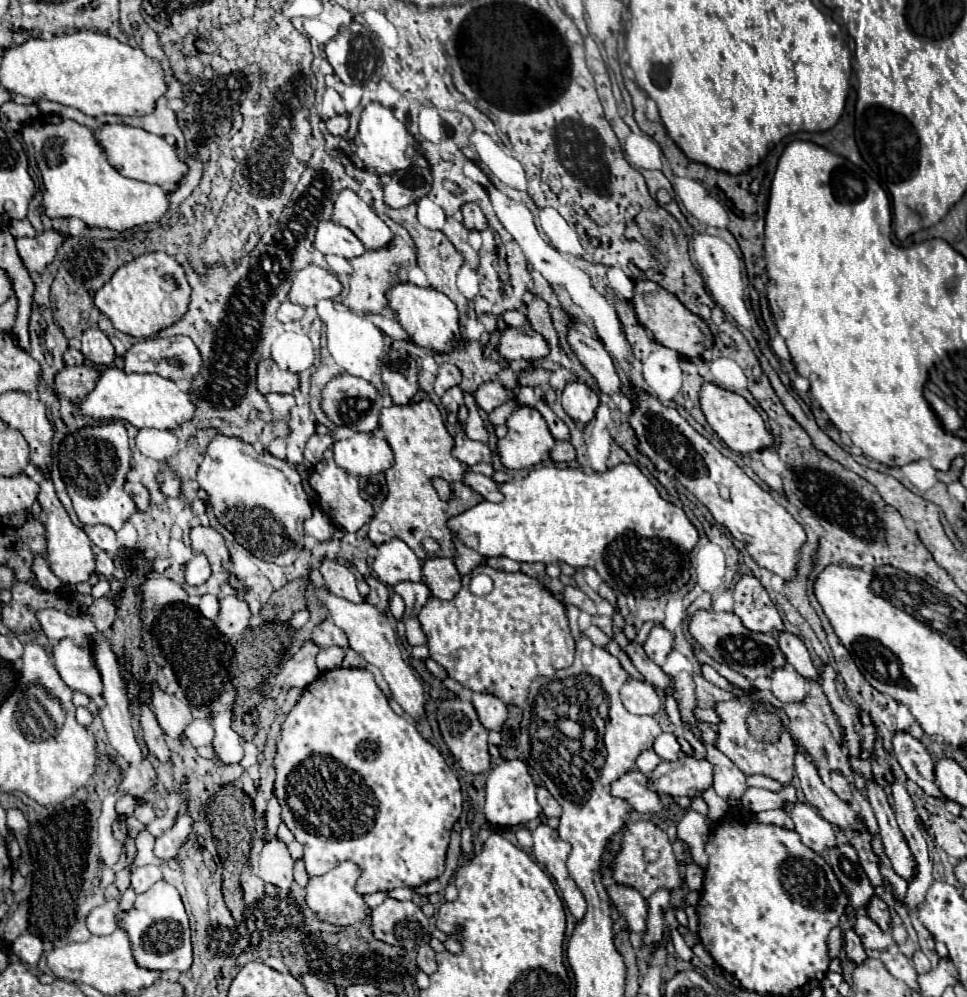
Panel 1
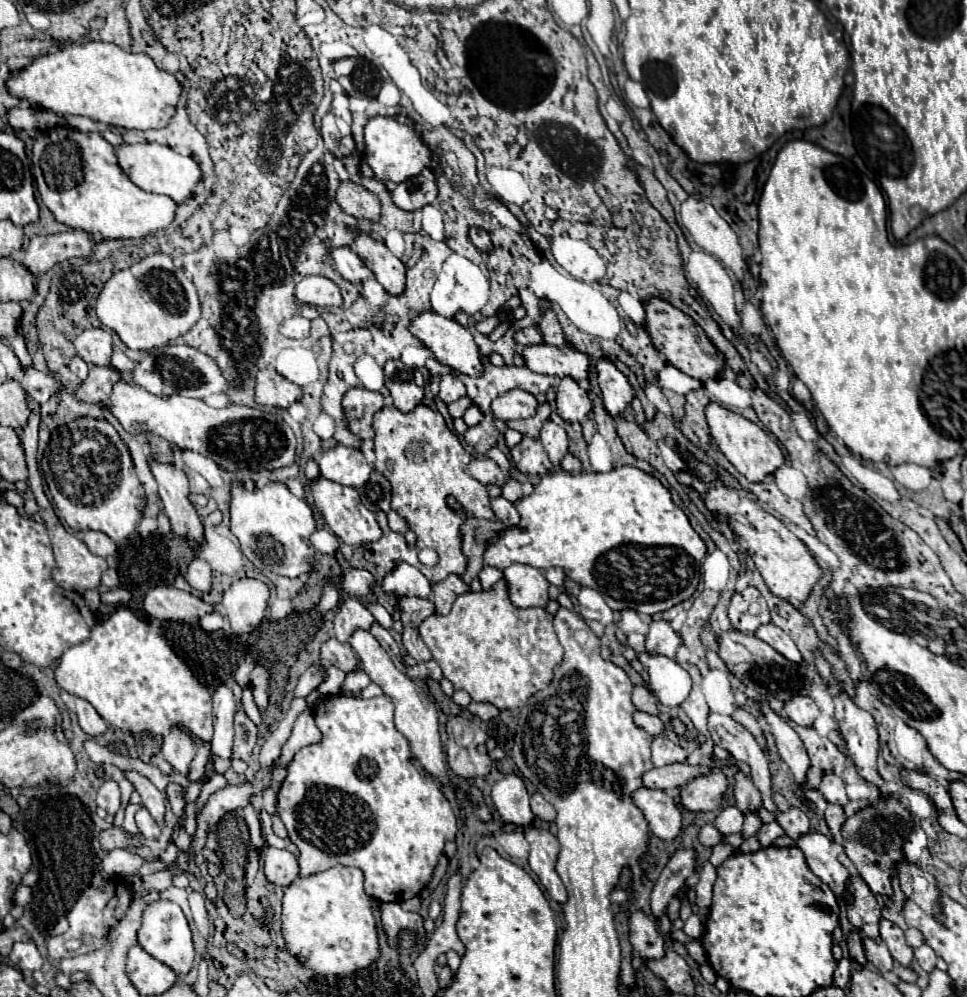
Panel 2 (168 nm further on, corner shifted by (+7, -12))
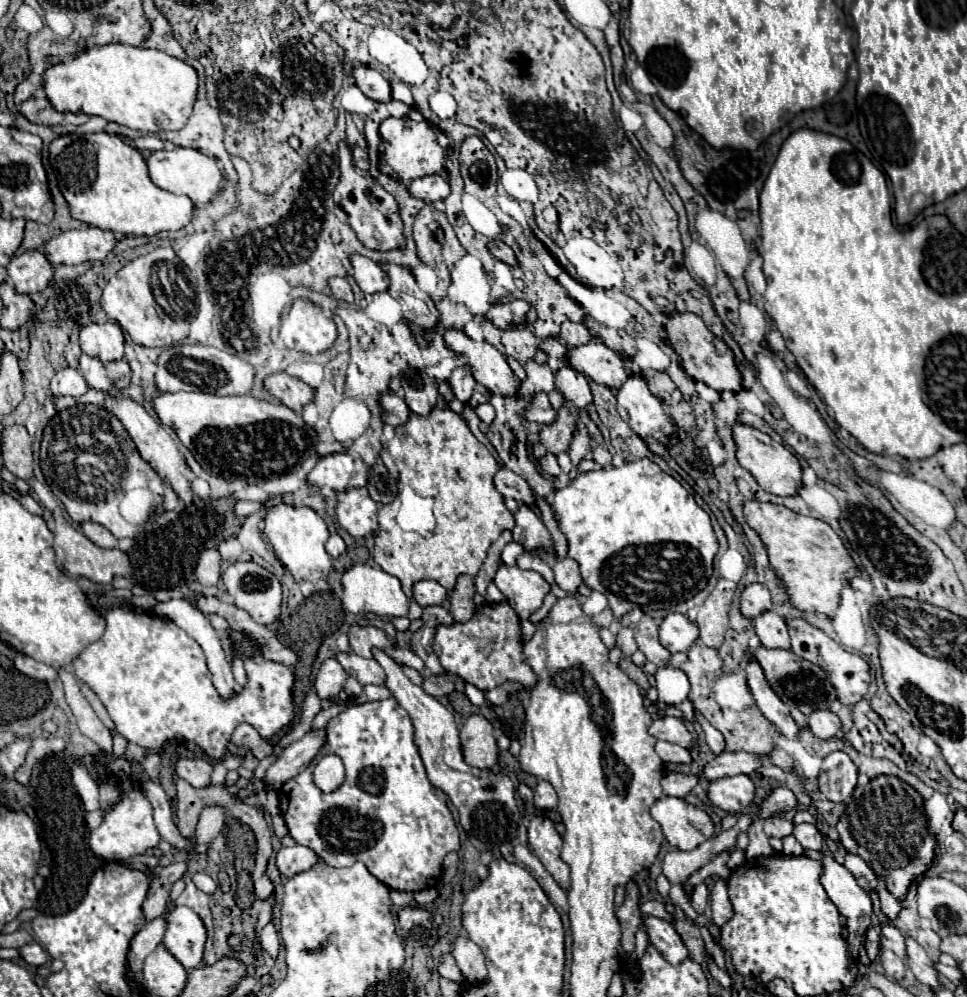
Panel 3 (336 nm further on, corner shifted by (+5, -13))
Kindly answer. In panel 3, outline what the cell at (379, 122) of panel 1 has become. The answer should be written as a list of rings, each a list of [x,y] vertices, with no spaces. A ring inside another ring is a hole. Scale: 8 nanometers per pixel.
[[[388,117],[380,125],[380,137],[386,141],[384,147],[386,165],[390,165],[394,169],[394,175],[404,183],[410,183],[418,177],[434,175],[444,167],[446,153],[436,141],[436,131],[426,121],[414,123],[408,117],[400,117],[400,119]]]

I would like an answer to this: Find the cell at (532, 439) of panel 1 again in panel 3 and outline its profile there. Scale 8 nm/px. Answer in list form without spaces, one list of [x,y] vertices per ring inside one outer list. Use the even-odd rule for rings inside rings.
[[[546,453],[544,457],[540,457],[540,459],[538,459],[538,463],[540,463],[540,467],[542,467],[544,475],[558,477],[558,475],[562,473],[562,471],[560,471],[560,467],[558,467],[558,463],[556,463],[556,457],[554,457],[552,453]]]

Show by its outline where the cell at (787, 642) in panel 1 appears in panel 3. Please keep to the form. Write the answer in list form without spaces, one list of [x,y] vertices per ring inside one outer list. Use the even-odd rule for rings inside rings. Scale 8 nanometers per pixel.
[[[766,611],[760,617],[756,617],[754,629],[764,647],[780,647],[780,649],[788,649],[788,651],[792,649],[788,627],[786,627],[784,619],[780,615],[776,615],[774,611]]]

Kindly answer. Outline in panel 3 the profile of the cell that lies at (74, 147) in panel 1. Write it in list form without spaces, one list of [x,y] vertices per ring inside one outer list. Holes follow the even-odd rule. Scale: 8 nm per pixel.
[[[68,133],[48,145],[46,165],[54,171],[58,189],[68,203],[72,219],[90,227],[122,235],[156,235],[160,231],[178,231],[192,219],[192,201],[184,195],[168,193],[156,187],[146,169],[142,153],[126,145],[118,135],[90,133],[86,137]]]

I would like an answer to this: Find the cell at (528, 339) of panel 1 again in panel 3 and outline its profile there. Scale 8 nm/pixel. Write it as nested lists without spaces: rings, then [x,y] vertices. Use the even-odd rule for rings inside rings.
[[[590,341],[586,345],[572,347],[568,349],[566,359],[572,369],[608,387],[618,389],[630,375],[622,365],[622,357],[616,355],[612,349],[608,349],[604,343]]]

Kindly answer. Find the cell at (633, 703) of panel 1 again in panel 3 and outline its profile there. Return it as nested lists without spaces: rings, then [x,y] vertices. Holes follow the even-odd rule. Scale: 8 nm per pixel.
[[[664,717],[664,719],[654,719],[652,725],[648,727],[648,733],[654,735],[660,741],[670,741],[682,747],[692,747],[692,735],[686,727],[686,723],[678,717]]]

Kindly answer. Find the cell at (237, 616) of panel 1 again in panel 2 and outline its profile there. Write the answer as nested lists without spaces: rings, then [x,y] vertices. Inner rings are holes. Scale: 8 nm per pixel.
[[[240,578],[224,592],[222,608],[234,634],[252,632],[264,618],[270,588],[256,578]]]

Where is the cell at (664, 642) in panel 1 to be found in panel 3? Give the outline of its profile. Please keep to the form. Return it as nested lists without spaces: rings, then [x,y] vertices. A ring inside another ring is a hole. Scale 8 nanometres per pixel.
[[[668,613],[660,623],[660,645],[670,653],[688,651],[698,639],[698,629],[680,613]]]

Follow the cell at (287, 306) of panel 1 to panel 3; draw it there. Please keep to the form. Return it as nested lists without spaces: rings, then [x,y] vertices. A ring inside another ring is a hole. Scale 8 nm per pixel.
[[[294,301],[292,309],[282,319],[280,337],[286,347],[304,353],[322,353],[336,339],[336,325],[324,317],[320,309],[308,301]]]

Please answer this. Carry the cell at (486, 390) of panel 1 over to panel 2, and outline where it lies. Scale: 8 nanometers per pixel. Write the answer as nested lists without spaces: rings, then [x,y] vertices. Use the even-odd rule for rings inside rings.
[[[510,390],[492,402],[492,410],[498,420],[530,418],[536,414],[536,408],[538,408],[536,396],[524,390]]]

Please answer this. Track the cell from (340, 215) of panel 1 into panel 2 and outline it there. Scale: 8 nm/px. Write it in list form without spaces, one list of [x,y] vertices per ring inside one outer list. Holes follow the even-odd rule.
[[[358,234],[352,248],[366,262],[366,266],[376,274],[376,280],[386,288],[386,292],[396,296],[404,294],[406,266],[382,242],[376,242],[368,234]]]

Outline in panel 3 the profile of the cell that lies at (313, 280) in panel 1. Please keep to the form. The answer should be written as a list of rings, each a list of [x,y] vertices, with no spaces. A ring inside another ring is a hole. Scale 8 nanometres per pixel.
[[[332,277],[332,279],[328,281],[328,287],[330,287],[334,299],[342,299],[342,301],[346,301],[346,303],[350,303],[350,305],[354,303],[352,289],[350,289],[350,285],[348,285],[348,281],[346,281],[344,277]]]

